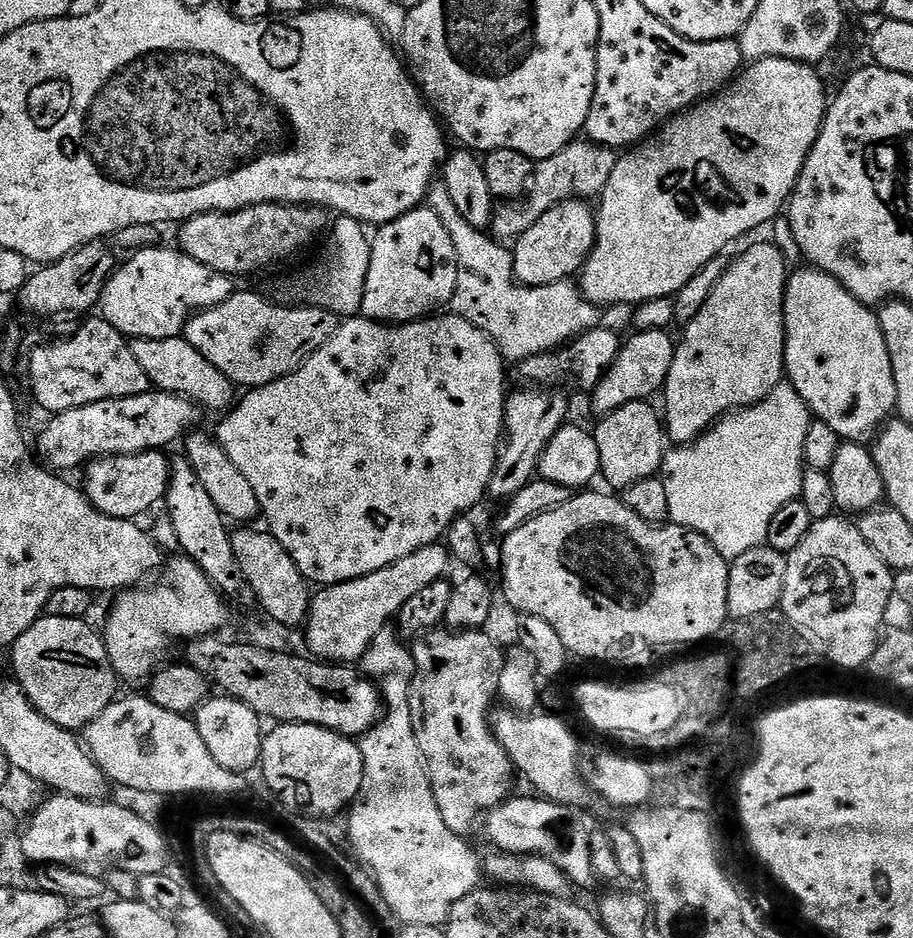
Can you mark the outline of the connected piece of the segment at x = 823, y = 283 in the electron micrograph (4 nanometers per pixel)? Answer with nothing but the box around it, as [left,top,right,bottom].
[784,266,896,444]

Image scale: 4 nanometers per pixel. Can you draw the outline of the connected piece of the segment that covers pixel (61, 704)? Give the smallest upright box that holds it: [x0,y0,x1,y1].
[10,614,118,730]

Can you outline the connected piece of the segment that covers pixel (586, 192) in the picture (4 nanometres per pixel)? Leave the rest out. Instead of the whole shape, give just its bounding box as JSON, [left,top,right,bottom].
[490,138,617,242]

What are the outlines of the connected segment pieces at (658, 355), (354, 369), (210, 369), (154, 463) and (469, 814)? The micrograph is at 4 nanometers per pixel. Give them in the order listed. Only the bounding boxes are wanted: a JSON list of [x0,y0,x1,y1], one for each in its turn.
[[591,331,676,417],[214,314,506,586],[131,335,238,414],[82,449,171,520],[410,626,514,837]]

